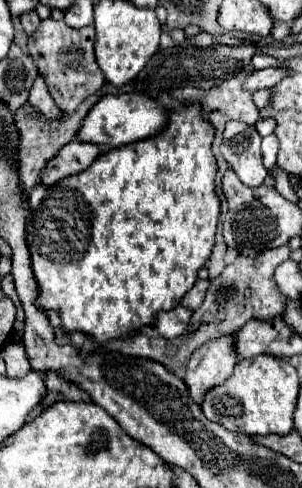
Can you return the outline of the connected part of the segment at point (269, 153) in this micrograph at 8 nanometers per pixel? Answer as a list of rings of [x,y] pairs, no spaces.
[[[265,136],[263,138],[263,144],[261,144],[261,152],[263,152],[263,162],[269,170],[269,176],[267,176],[267,186],[273,186],[273,178],[271,178],[271,170],[275,166],[275,158],[277,158],[277,150],[279,150],[279,142],[275,140],[275,136]]]

